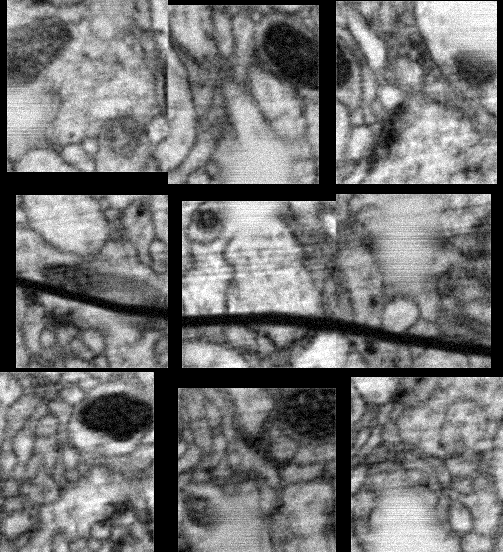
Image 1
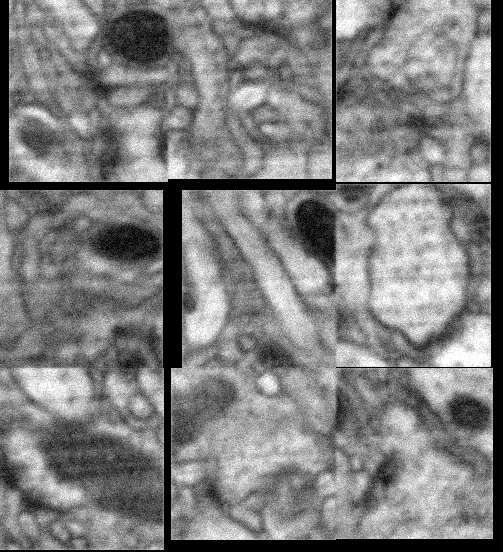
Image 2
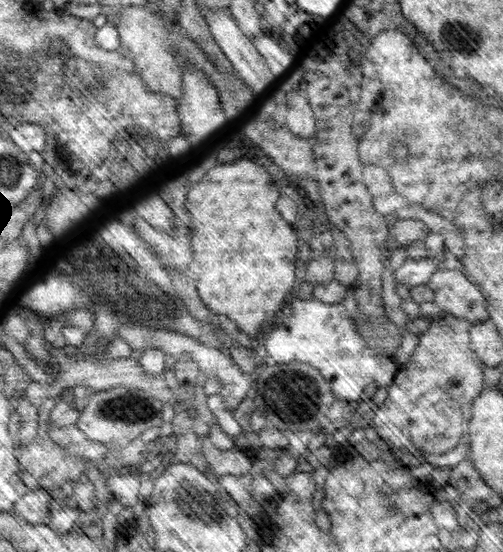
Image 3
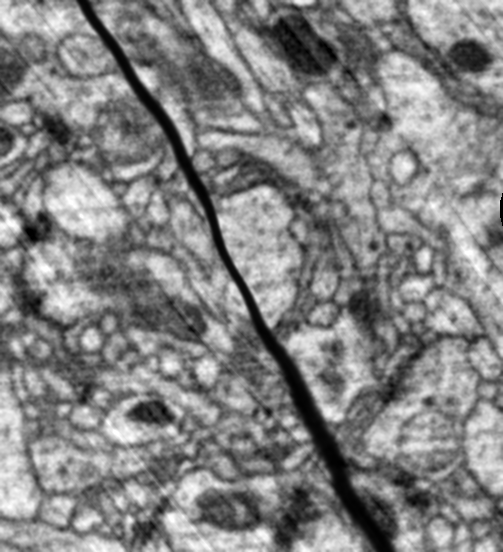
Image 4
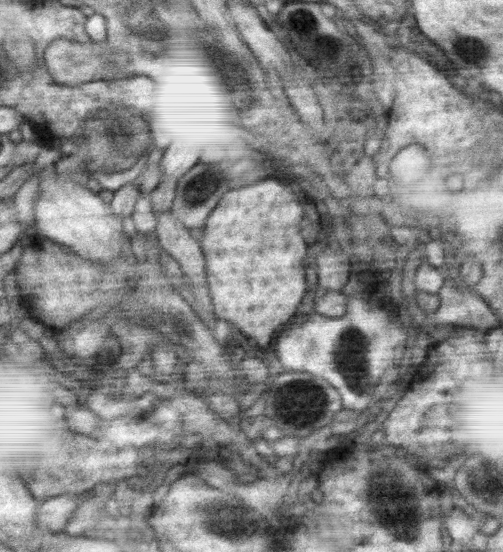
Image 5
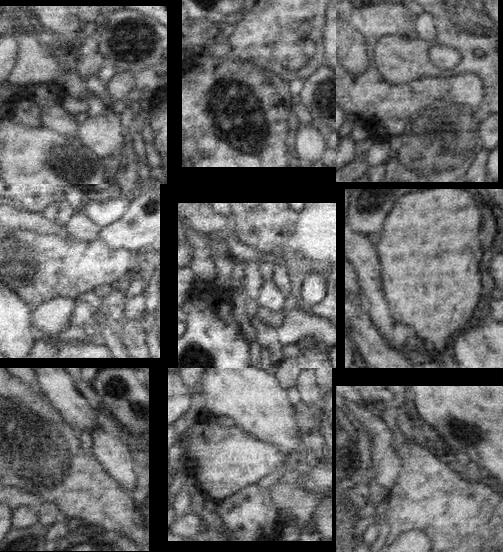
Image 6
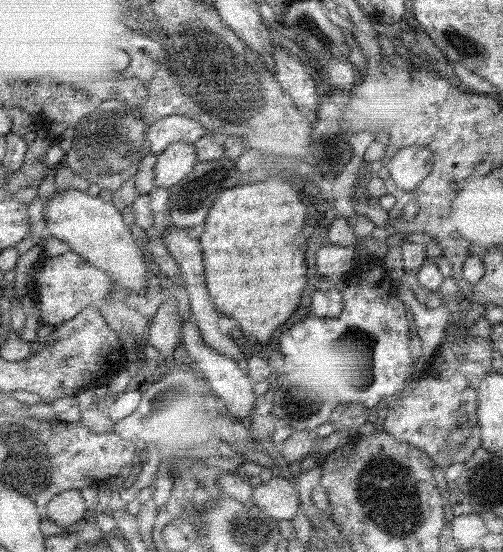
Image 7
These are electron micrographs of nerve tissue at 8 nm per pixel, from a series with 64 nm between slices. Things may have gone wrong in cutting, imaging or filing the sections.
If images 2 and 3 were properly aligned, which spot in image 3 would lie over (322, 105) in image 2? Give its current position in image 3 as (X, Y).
(486, 285)

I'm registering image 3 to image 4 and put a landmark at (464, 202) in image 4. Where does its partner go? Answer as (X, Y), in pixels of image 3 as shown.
(468, 191)

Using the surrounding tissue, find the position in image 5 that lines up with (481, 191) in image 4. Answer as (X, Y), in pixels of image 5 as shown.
(489, 186)

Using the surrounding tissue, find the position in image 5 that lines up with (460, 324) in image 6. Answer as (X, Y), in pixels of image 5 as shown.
(284, 319)

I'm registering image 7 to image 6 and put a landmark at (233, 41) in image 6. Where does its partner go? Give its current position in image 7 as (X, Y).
(387, 427)

